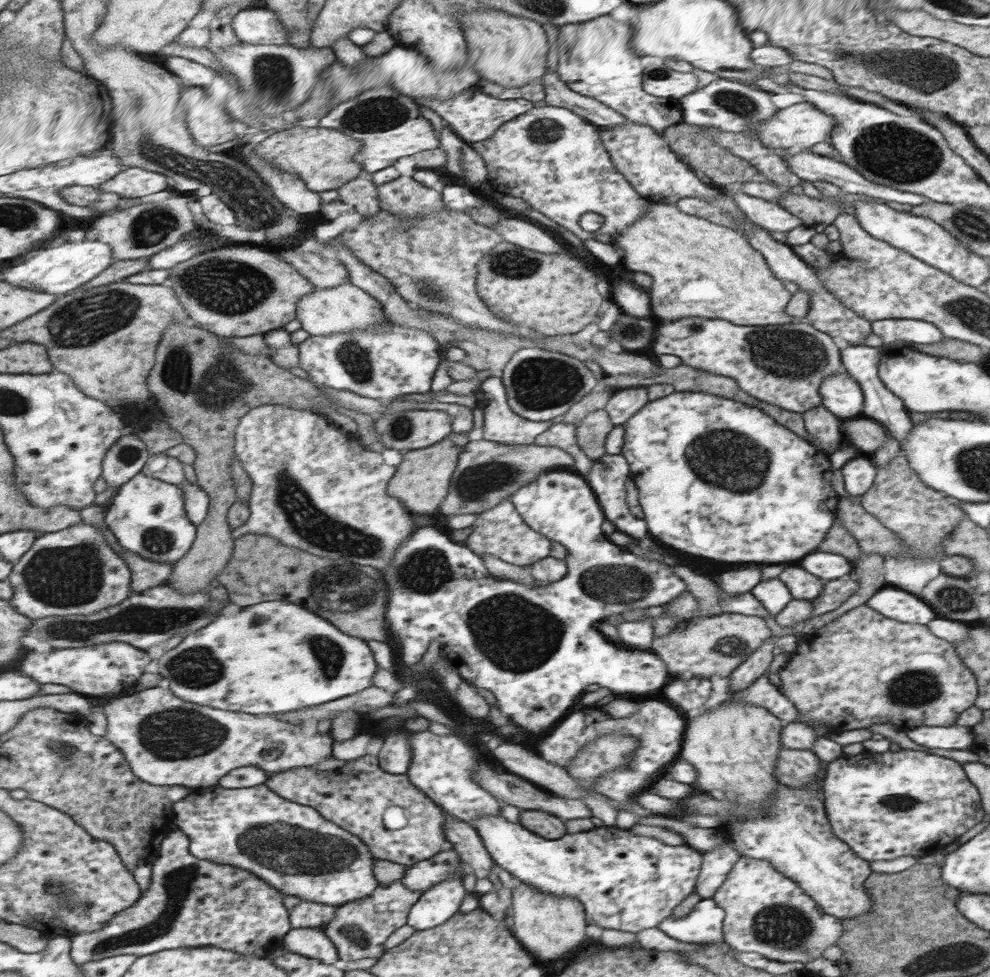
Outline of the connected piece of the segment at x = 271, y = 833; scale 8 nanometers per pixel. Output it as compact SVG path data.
M267 784L239 790L211 786L192 792L175 805L175 821L177 828L191 839L190 851L195 856L253 871L284 895L297 895L307 902L339 907L361 901L377 888L371 872L374 856L359 835L325 819L312 806L279 796Z

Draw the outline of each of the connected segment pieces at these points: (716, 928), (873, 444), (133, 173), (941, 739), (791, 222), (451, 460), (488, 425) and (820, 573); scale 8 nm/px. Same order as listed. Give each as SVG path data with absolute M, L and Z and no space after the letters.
M701 899L688 914L681 918L663 918L656 927L679 942L713 944L721 948L725 944L721 920L723 909L715 905L713 899Z
M863 416L855 419L840 420L839 426L851 441L853 447L862 455L870 455L886 440L886 430L877 421Z
M133 167L119 172L115 178L97 187L105 192L115 192L125 198L143 198L170 189L167 175L159 171L151 172L151 170Z
M949 725L946 727L935 728L915 728L907 734L909 740L915 744L921 744L925 748L943 748L943 750L968 750L971 749L973 742L973 730L969 727Z
M743 192L732 193L729 196L747 219L763 229L785 233L802 224L800 218L793 216L777 203Z
M450 432L447 434L445 440L439 441L429 448L423 450L413 450L407 452L401 460L401 464L397 466L399 472L395 472L395 478L391 477L386 490L389 494L393 494L395 498L403 498L403 502L407 502L407 510L417 514L431 514L438 510L439 502L446 498L449 492L450 481L453 478L454 470L458 466L459 453L461 449L465 448L468 439L468 432L464 434L457 434L457 432Z
M495 374L481 382L473 394L482 410L482 438L507 445L529 445L536 442L553 424L551 421L533 422L517 416L506 404L506 394Z
M811 552L807 558L799 560L799 566L824 581L838 579L852 570L851 561L847 557L833 552Z

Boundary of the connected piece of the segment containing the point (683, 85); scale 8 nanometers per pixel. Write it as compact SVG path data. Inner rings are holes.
M668 71L664 78L649 76L644 88L647 94L665 97L669 100L679 100L693 92L695 85L699 85L699 82L692 73Z

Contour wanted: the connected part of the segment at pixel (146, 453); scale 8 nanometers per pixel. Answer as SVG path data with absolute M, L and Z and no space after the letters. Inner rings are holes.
M124 436L107 452L102 477L109 488L119 490L142 472L151 455L146 442L139 436Z

